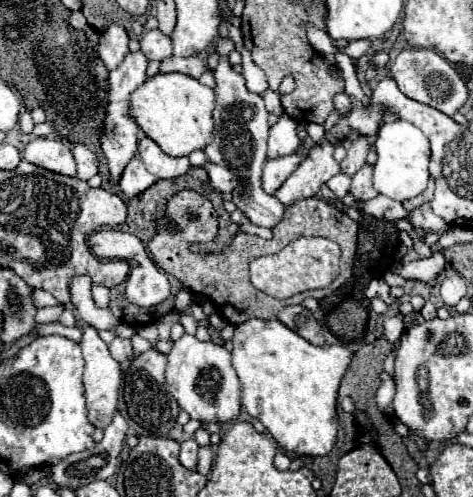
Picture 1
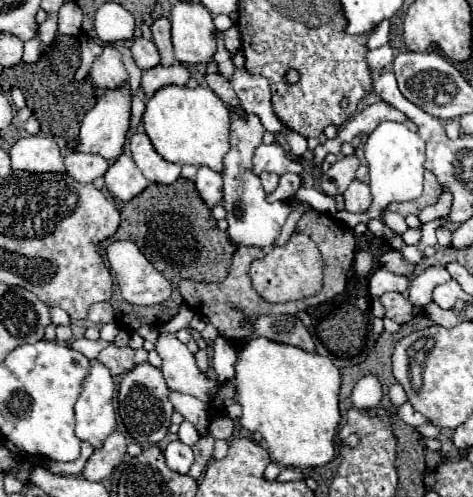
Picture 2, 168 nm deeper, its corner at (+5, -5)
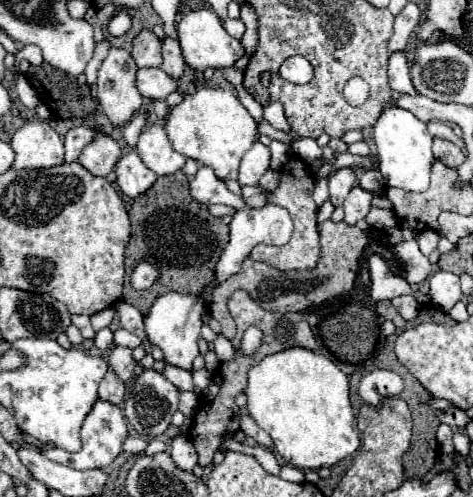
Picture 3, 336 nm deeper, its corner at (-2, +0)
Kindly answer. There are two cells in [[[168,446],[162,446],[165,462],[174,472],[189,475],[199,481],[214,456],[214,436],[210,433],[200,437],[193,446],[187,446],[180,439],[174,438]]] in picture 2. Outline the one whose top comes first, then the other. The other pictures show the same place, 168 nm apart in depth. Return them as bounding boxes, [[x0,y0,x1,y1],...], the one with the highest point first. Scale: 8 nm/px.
[[188,432,214,481],[162,438,195,475]]

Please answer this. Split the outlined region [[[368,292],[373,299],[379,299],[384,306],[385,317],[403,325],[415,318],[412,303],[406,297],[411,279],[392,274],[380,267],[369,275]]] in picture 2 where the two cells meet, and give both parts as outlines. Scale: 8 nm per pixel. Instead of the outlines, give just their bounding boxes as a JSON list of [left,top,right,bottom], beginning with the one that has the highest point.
[[368,267,411,299],[379,292,415,325]]

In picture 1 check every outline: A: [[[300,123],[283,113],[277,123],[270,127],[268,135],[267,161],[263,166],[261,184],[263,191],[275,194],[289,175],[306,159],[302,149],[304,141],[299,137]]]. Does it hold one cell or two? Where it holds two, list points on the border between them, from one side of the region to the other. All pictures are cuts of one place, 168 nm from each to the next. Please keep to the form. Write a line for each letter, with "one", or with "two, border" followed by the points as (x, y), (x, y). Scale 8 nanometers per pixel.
A: two, border (301, 149), (283, 156), (268, 158)

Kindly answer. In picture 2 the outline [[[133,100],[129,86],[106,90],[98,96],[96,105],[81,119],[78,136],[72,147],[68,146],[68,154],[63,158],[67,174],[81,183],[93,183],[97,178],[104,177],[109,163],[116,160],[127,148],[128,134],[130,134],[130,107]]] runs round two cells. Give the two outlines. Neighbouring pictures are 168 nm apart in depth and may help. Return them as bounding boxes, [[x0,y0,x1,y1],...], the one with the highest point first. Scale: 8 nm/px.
[[68,86,133,163],[63,153,109,183]]

